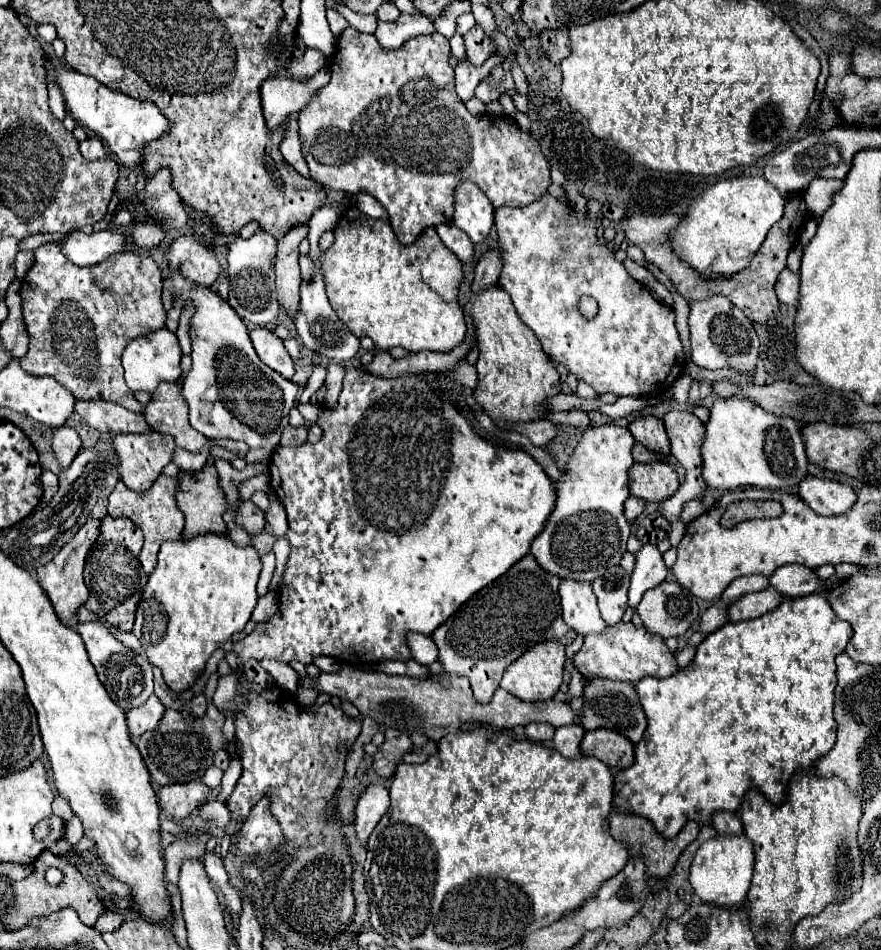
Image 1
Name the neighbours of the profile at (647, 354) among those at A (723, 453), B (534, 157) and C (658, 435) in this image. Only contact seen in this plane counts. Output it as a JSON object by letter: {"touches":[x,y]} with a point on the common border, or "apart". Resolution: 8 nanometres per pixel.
{"A":"apart","B":{"touches":[521,206]},"C":"apart"}

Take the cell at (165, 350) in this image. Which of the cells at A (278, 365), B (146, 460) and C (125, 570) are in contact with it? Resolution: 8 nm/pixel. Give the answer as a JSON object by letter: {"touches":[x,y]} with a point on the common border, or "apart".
{"A":"apart","B":"apart","C":"apart"}

